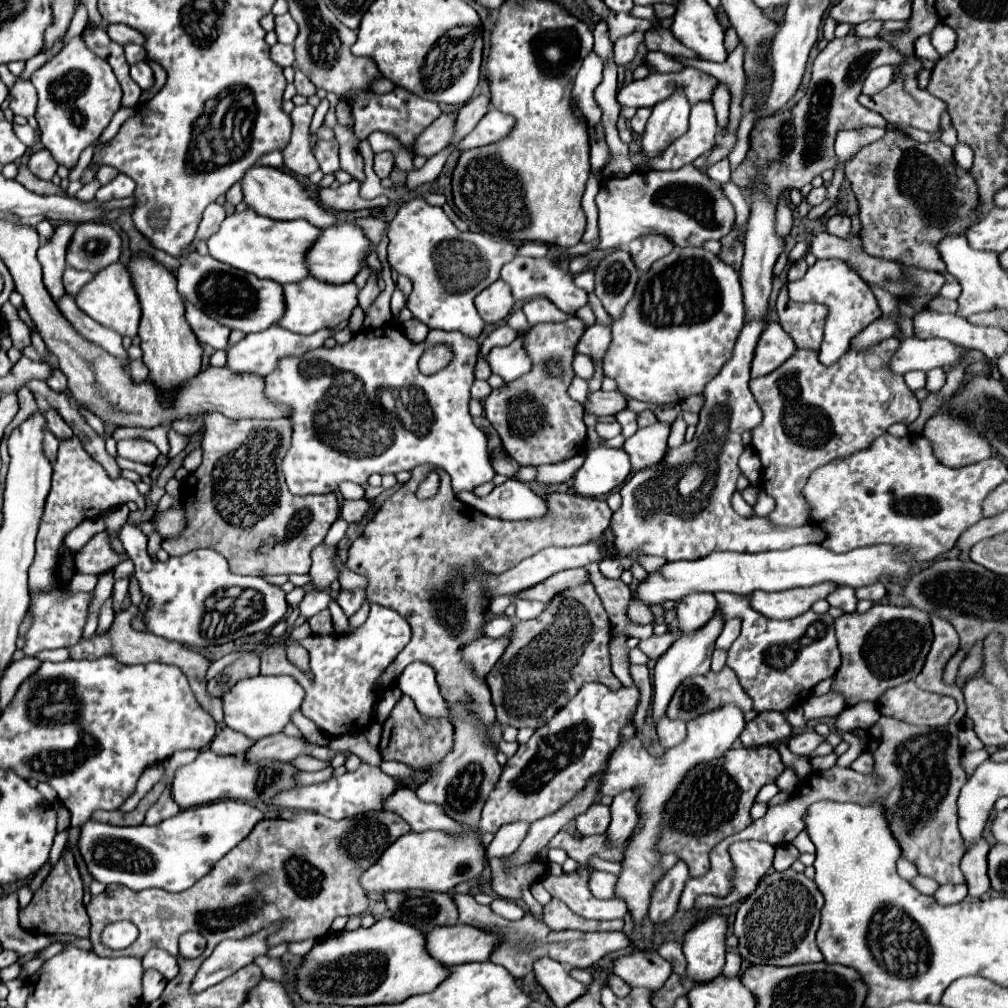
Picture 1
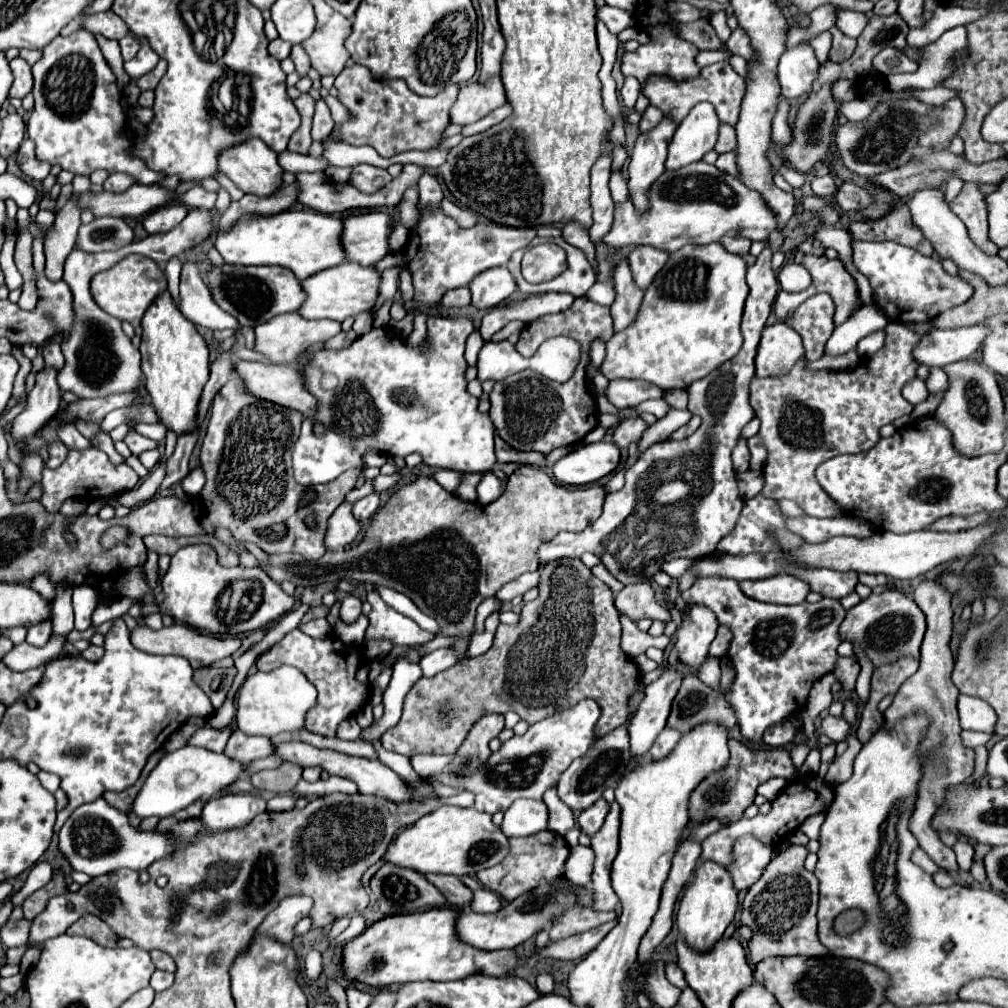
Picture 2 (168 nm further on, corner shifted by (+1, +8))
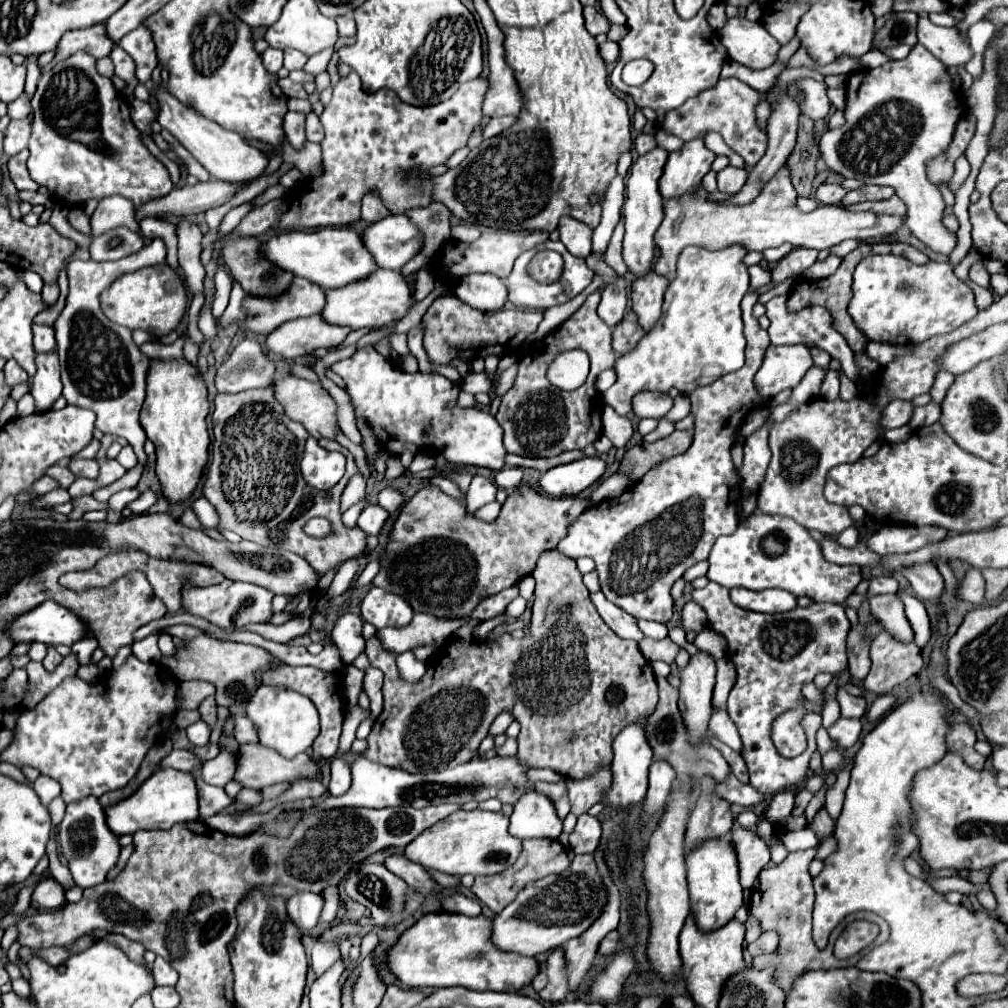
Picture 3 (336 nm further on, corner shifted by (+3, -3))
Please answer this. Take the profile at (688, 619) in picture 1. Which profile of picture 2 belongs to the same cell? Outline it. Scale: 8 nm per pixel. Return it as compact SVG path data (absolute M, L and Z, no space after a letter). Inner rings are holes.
M689 604L685 614L687 616L677 630L675 648L679 650L681 662L685 662L687 668L697 674L697 670L709 656L709 646L717 636L719 622L715 614L711 614L711 610L707 610L705 606Z

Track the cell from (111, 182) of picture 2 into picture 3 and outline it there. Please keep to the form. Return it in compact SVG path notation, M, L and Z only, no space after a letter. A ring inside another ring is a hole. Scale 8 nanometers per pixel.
M105 197L99 201L95 213L91 215L91 229L93 235L101 235L113 227L125 225L125 227L139 227L133 219L133 203L125 197Z

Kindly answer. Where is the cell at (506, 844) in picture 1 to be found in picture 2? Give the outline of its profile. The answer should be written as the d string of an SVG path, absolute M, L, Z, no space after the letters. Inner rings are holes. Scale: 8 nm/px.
M519 798L513 802L511 808L505 810L501 830L509 838L531 836L539 830L547 830L547 820L549 820L549 812L543 800Z

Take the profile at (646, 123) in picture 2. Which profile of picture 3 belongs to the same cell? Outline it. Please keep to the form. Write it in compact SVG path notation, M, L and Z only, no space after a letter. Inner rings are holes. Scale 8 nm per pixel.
M641 133L637 139L635 139L635 149L639 155L647 153L649 149L655 149L657 147L657 141L655 141L655 135L645 135Z

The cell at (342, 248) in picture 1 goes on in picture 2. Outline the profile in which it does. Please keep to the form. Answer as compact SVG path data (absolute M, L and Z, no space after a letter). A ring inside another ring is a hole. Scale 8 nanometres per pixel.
M385 212L349 216L343 222L343 248L347 250L347 260L359 262L361 266L377 264L391 252L391 224L391 216Z

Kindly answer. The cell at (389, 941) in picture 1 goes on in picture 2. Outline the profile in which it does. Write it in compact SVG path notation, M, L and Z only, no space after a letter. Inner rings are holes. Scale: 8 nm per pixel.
M433 908L415 914L387 916L369 926L361 936L345 946L345 976L351 982L369 986L405 984L417 980L461 980L471 974L505 976L511 974L519 958L515 950L485 952L459 940L455 924L459 912L455 908Z

